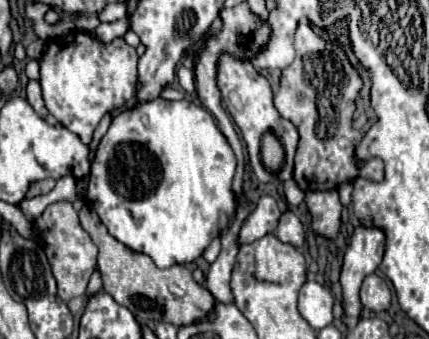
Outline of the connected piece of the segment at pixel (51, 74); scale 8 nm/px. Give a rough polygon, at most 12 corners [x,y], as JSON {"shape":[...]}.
{"shape":[[87,32],[49,42],[47,110],[89,144],[135,98],[137,52]]}

